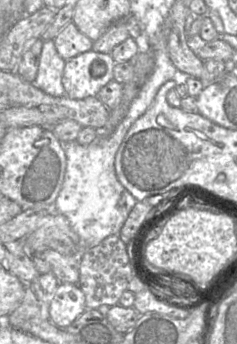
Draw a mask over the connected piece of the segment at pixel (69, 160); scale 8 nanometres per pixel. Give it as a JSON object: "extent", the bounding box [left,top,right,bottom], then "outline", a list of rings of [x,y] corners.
{"extent":[53,59,179,247],"outline":[[[162,59],[162,62],[154,63],[152,73],[130,104],[126,116],[112,131],[98,130],[99,138],[88,145],[81,145],[75,140],[64,143],[65,176],[53,207],[57,212],[67,217],[72,231],[79,239],[79,244],[93,247],[110,235],[119,235],[137,200],[116,176],[114,166],[116,153],[132,124],[153,103],[160,87],[177,78],[178,74],[179,72],[171,59]]]}

